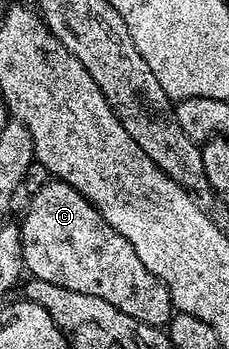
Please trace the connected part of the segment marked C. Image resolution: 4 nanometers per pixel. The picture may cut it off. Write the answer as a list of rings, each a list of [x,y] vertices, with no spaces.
[[[52,178],[41,189],[31,193],[30,200],[32,201],[29,202],[28,209],[24,212],[24,220],[19,221],[22,258],[29,277],[42,282],[54,282],[54,286],[66,286],[66,290],[79,290],[81,294],[95,294],[98,298],[106,298],[106,302],[110,302],[110,306],[118,306],[118,310],[122,310],[122,314],[130,314],[130,318],[138,318],[138,322],[146,322],[157,326],[167,325],[174,315],[174,309],[166,286],[154,274],[150,274],[150,270],[146,270],[146,266],[142,266],[142,258],[138,258],[138,254],[134,254],[134,246],[130,246],[130,242],[126,238],[122,238],[122,234],[118,234],[114,230],[114,226],[110,226],[110,222],[106,222],[106,218],[102,218],[102,214],[98,214],[96,207],[82,194],[78,194],[78,190],[74,190],[74,186]]]

